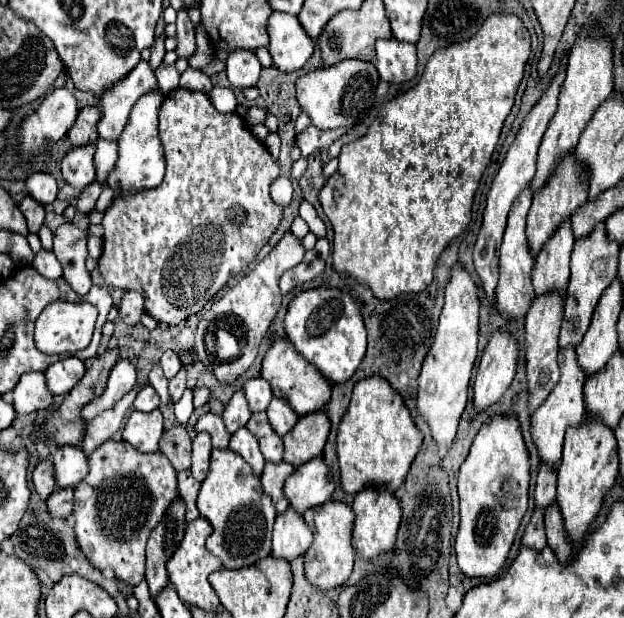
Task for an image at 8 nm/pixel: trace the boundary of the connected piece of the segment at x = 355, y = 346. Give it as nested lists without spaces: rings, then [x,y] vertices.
[[[313,288],[295,294],[285,314],[285,334],[297,352],[331,384],[349,380],[367,350],[367,332],[359,306],[349,294],[335,288]]]

